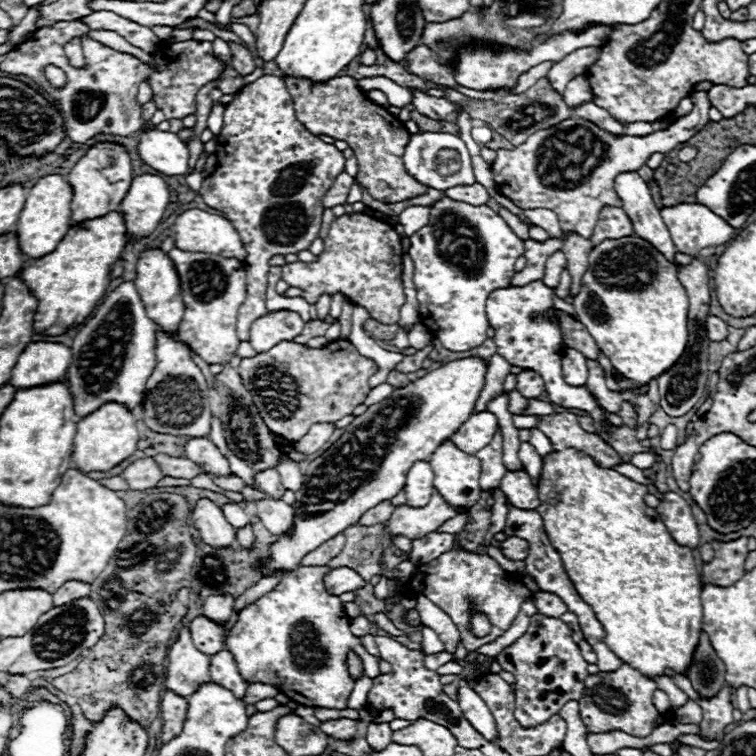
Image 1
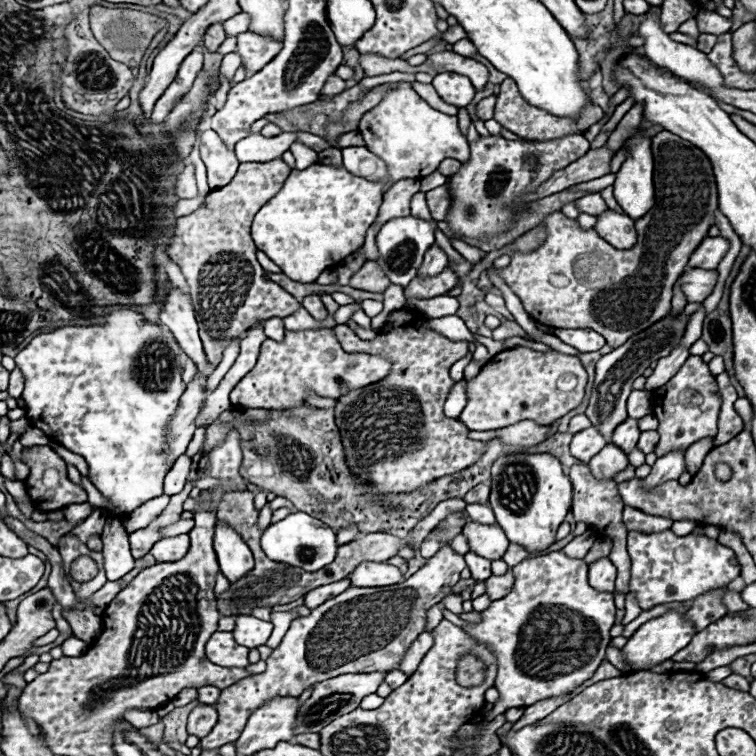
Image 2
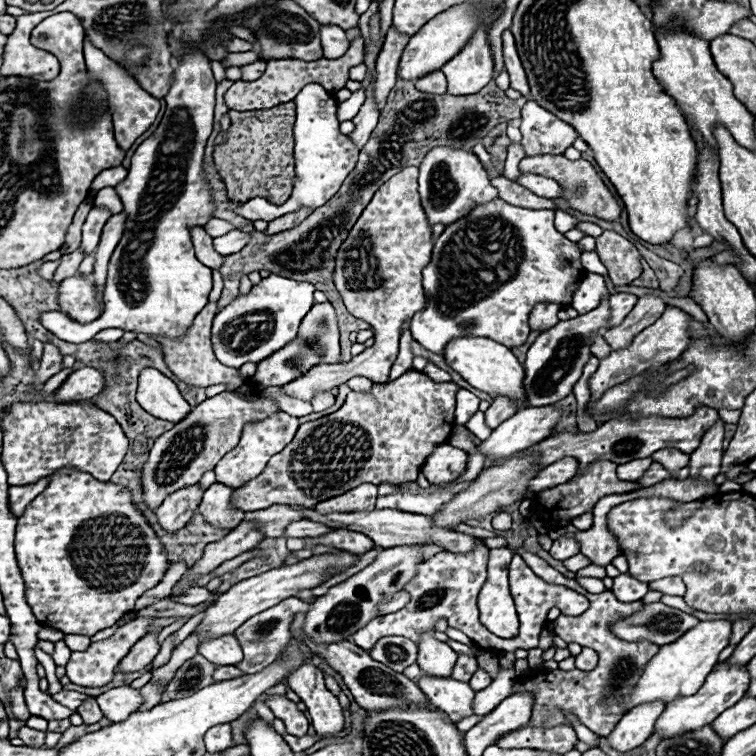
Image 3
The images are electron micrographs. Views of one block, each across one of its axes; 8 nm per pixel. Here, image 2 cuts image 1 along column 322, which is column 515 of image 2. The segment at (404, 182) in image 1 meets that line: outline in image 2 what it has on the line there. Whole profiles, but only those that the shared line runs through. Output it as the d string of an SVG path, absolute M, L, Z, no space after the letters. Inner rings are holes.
M506 78L500 84L500 92L498 92L496 108L494 108L494 120L524 140L556 140L556 138L570 136L570 134L582 134L592 124L596 124L602 116L604 116L604 112L598 104L588 104L588 108L584 108L584 116L580 116L580 120L560 120L560 116L552 116L550 112L544 112L540 108L532 108L532 104L528 104L520 96L516 82L512 78Z

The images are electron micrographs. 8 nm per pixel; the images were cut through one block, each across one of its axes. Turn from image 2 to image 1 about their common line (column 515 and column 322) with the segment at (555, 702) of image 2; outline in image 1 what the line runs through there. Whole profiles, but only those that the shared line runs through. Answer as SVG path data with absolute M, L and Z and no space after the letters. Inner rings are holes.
M348 718L322 722L320 728L324 728L324 732L328 732L328 736L336 740L352 740L356 736L356 720L348 720Z

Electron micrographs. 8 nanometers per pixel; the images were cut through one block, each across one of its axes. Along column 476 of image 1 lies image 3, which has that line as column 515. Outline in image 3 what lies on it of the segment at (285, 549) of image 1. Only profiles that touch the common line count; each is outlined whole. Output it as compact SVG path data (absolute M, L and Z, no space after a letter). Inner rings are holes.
M464 336L464 338L454 338L448 342L448 346L442 352L446 364L456 370L458 374L462 374L462 378L466 382L470 382L474 388L488 392L490 396L496 394L504 394L504 396L512 396L520 402L520 408L524 406L524 388L522 388L522 380L524 380L524 368L520 366L518 358L510 352L510 348L490 340L490 338L482 338L482 336Z

